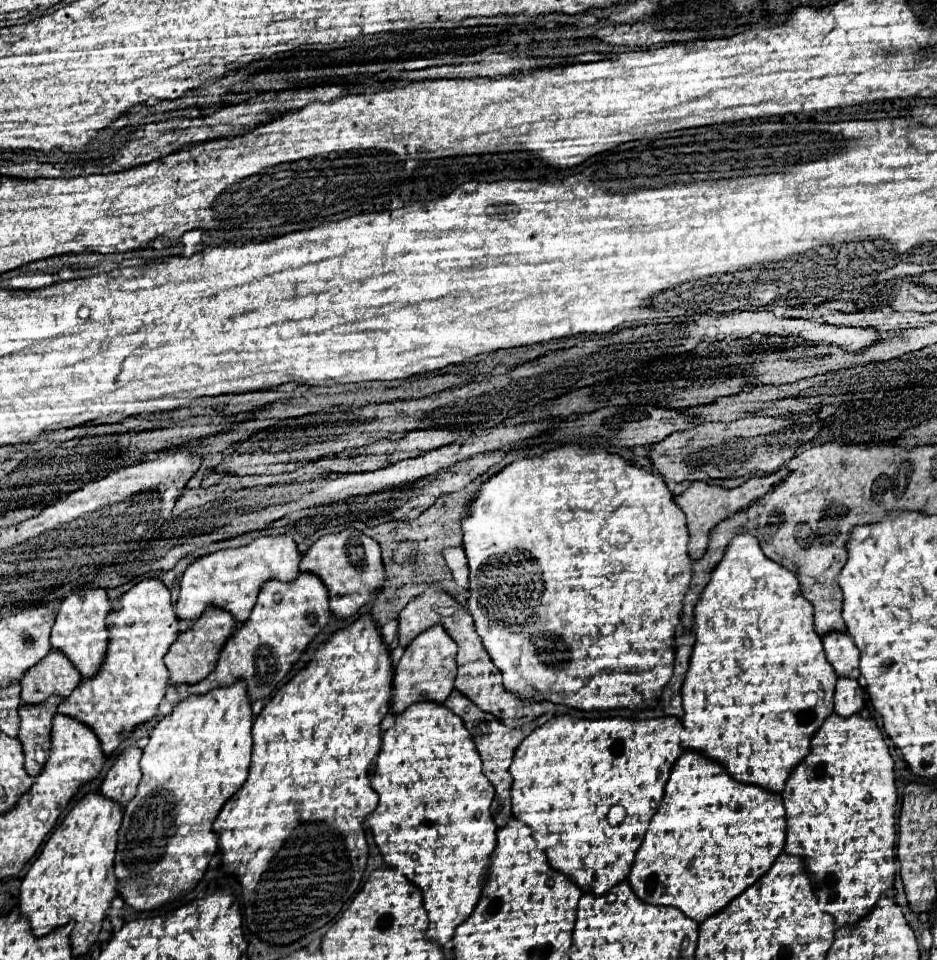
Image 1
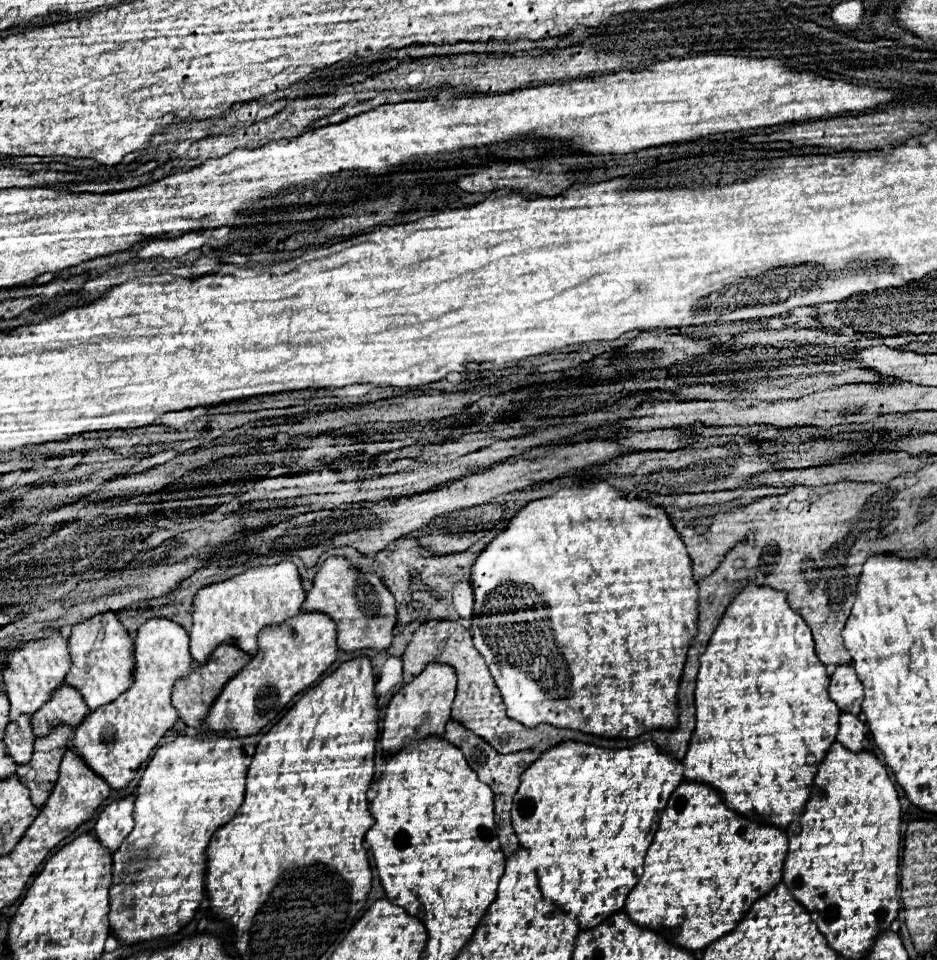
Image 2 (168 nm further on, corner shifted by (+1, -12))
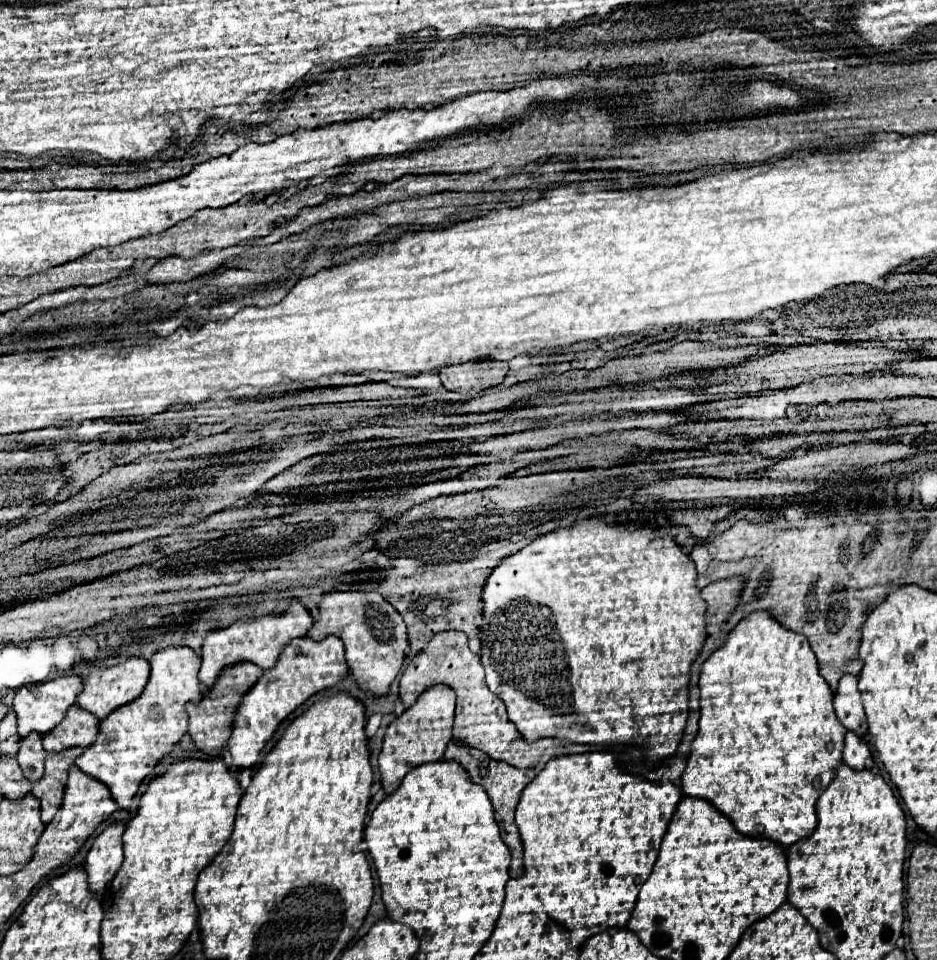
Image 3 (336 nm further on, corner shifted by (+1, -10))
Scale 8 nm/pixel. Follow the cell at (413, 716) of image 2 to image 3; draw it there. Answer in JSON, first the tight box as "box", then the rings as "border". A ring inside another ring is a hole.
{"box":[379,684,455,794],"border":[[[439,684],[423,692],[417,704],[405,710],[387,728],[383,750],[379,754],[379,770],[381,770],[381,782],[383,782],[385,794],[393,794],[393,790],[397,790],[397,786],[401,784],[401,778],[409,770],[427,762],[439,762],[443,758],[445,748],[451,742],[453,712],[455,712],[455,694],[451,688]]]}

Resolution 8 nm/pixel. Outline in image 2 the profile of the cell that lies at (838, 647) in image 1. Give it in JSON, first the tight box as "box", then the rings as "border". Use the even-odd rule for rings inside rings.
{"box":[829,666,863,714],"border":[[[837,666],[837,670],[831,676],[829,696],[843,712],[853,712],[853,714],[861,712],[863,684],[857,678],[853,666]]]}

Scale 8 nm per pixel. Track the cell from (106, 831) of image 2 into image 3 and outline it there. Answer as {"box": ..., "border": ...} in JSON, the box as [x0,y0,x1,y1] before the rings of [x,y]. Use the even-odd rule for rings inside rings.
{"box":[85,824,125,894],"border":[[[111,824],[103,834],[95,838],[93,848],[85,860],[85,872],[89,880],[89,888],[93,894],[103,894],[109,886],[117,870],[123,862],[123,842],[121,836],[125,832],[123,824]]]}

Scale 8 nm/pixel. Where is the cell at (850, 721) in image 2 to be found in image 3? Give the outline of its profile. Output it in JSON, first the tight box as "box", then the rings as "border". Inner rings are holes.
{"box":[843,732,869,770],"border":[[[847,732],[845,736],[845,750],[843,750],[843,762],[851,766],[853,770],[865,770],[865,762],[869,758],[869,746],[863,738]]]}

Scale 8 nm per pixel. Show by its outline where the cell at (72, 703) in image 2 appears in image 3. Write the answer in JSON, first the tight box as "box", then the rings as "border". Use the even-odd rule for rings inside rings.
{"box":[43,706,99,754],"border":[[[71,706],[65,720],[53,732],[45,734],[43,746],[51,754],[59,754],[73,746],[85,748],[97,740],[97,724],[99,720],[93,714],[79,706]]]}

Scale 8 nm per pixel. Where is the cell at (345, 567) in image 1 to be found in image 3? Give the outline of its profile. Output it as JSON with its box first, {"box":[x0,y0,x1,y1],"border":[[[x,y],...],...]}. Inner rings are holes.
{"box":[309,592,409,698],"border":[[[331,592],[323,596],[323,602],[319,606],[319,620],[313,624],[309,638],[313,640],[323,640],[327,636],[337,636],[343,640],[345,644],[345,656],[347,656],[347,664],[353,672],[355,682],[359,682],[359,686],[371,694],[373,698],[385,698],[389,694],[389,688],[393,684],[393,680],[397,678],[403,660],[407,656],[407,646],[409,646],[409,638],[407,638],[407,628],[405,622],[401,618],[401,614],[387,602],[383,600],[381,594],[377,592]]]}

